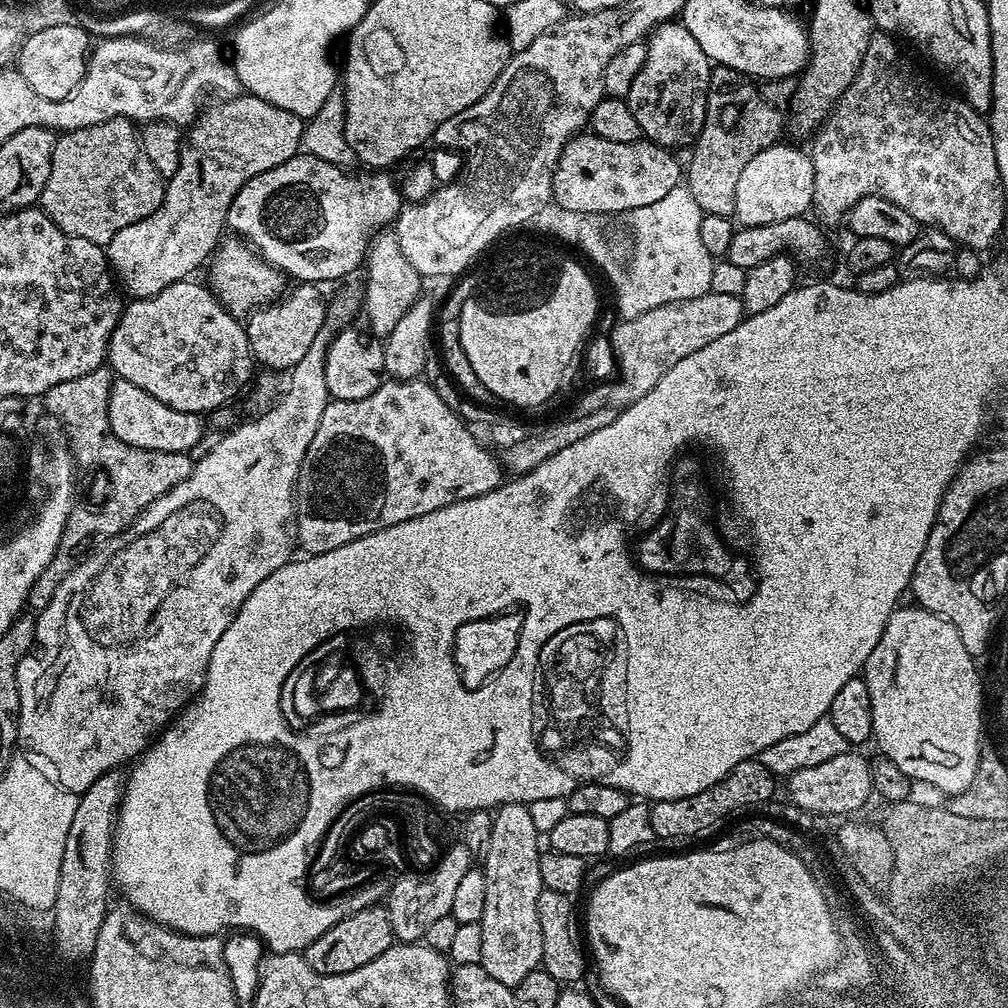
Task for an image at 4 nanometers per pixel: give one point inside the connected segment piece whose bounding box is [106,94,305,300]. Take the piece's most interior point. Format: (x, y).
(243, 136)

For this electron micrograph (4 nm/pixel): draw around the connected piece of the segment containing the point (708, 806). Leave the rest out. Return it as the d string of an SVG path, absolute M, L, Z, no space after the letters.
M753 758L746 762L738 762L734 770L726 774L714 786L702 790L702 794L694 794L690 798L678 798L677 800L657 800L650 807L650 826L654 826L656 840L688 840L691 836L704 836L707 832L712 832L723 820L728 820L731 816L736 816L739 812L748 812L751 808L756 808L759 804L764 804L776 792L777 777L773 776L766 766L762 766L759 759Z

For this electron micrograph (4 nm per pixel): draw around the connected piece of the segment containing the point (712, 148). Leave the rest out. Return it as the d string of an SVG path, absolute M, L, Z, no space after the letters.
M713 67L704 125L691 149L692 161L686 164L686 187L705 215L733 215L738 177L754 154L781 139L780 131L784 124L786 128L786 113L796 85L797 81L791 76L781 80L758 80L733 68Z

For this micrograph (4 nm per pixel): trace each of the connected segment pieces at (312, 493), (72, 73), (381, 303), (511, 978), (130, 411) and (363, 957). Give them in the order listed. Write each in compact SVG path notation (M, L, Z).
M388 378L366 398L329 399L296 479L295 543L317 556L386 526L492 492L506 476L496 460L424 378Z
M76 22L38 30L37 33L24 37L18 51L18 70L29 86L37 94L42 94L42 98L61 100L70 94L70 90L74 90L74 86L78 86L78 82L82 82L86 74L90 55L88 42L89 32Z
M381 230L368 242L368 255L366 257L366 269L368 268L368 281L362 284L362 312L368 315L368 324L371 335L376 338L386 338L402 314L414 306L416 300L421 299L420 284L422 278L410 262L402 254L402 246L398 246L398 238L395 231Z
M501 805L493 813L492 820L494 827L489 853L482 858L486 897L479 922L482 930L480 964L490 977L515 988L541 965L542 926L538 919L538 895L543 888L540 870L542 852L538 850L541 839L527 805Z
M117 379L110 390L108 399L108 417L110 430L126 446L134 446L142 450L155 452L191 453L192 447L204 436L204 424L199 415L194 412L174 410L174 406L166 406L166 402L158 402L146 390L134 386L134 382Z
M373 906L363 908L330 926L326 934L314 938L302 955L310 970L318 970L318 974L350 974L350 970L358 970L358 966L366 966L366 962L374 962L378 954L386 954L394 943L387 907Z

